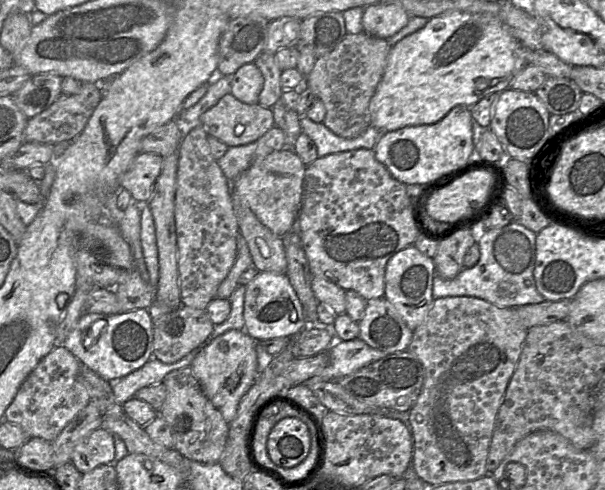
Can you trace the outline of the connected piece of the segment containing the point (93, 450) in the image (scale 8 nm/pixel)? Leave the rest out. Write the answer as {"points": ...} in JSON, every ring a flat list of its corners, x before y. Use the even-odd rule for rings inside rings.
{"points":[[100,427,75,446,71,463,84,474,103,464,114,464,114,456,114,435]]}

